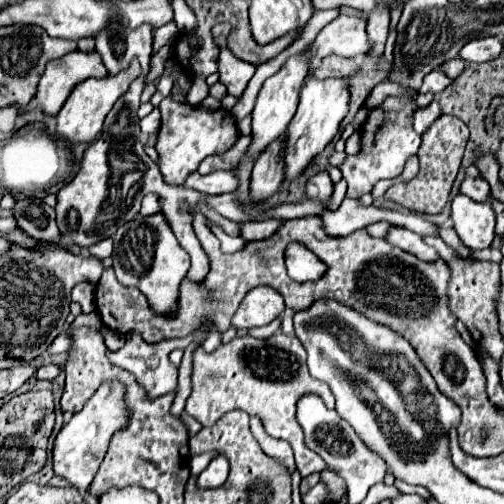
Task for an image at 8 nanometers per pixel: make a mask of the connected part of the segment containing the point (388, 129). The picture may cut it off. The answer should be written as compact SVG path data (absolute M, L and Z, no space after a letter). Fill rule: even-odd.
M387 96L381 106L369 108L367 118L361 126L361 152L347 156L338 167L330 167L327 172L333 183L343 178L347 180L347 198L361 198L371 192L373 186L383 178L397 178L409 156L415 156L421 144L421 136L413 130L413 114L419 110L411 96ZM369 166L369 172L355 172L357 168Z

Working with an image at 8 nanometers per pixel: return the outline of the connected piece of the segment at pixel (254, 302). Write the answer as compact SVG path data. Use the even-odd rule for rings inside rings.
M269 286L253 288L245 300L241 302L239 310L235 312L231 326L233 328L255 328L273 322L285 310L283 296L277 294Z

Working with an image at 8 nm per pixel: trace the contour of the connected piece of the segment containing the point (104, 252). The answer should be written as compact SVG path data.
M109 238L109 240L103 240L103 242L95 244L93 248L89 248L89 252L91 252L91 256L105 260L107 256L111 256L111 248L113 248L113 244L111 244L111 238Z

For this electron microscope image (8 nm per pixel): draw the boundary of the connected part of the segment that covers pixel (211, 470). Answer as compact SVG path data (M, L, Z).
M217 456L217 460L211 460L211 464L199 474L197 486L199 488L217 488L227 480L229 474L229 462L225 456Z

